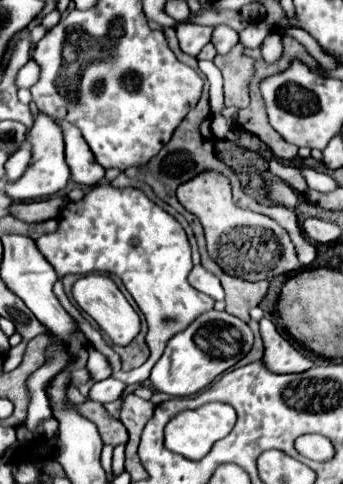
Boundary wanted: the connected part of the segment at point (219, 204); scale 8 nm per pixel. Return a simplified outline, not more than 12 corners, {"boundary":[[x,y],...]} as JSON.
{"boundary":[[229,180],[177,188],[209,256],[243,280],[299,270],[287,232],[237,208]]}

